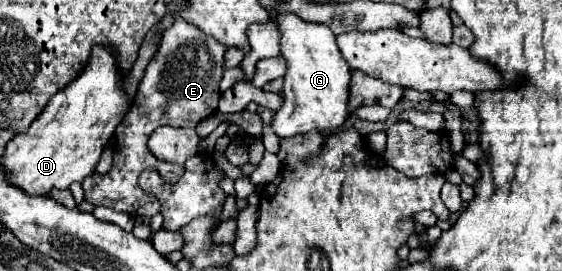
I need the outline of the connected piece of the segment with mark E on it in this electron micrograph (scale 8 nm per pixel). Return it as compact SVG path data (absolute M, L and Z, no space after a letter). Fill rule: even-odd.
M182 17L174 19L172 27L168 27L160 37L158 51L146 67L130 113L126 113L124 121L120 121L118 129L114 131L116 145L112 171L106 175L94 173L82 181L86 201L96 207L102 205L120 213L128 213L132 217L152 217L160 211L160 203L152 195L142 193L142 189L138 187L138 175L144 169L154 167L166 181L178 181L184 173L184 165L160 163L146 147L148 137L150 133L154 133L156 127L196 127L202 119L216 113L220 99L218 85L224 73L224 51L226 45L218 45L214 37L206 37L206 33L194 29L194 25L190 25ZM156 109L162 111L158 119L150 115Z

